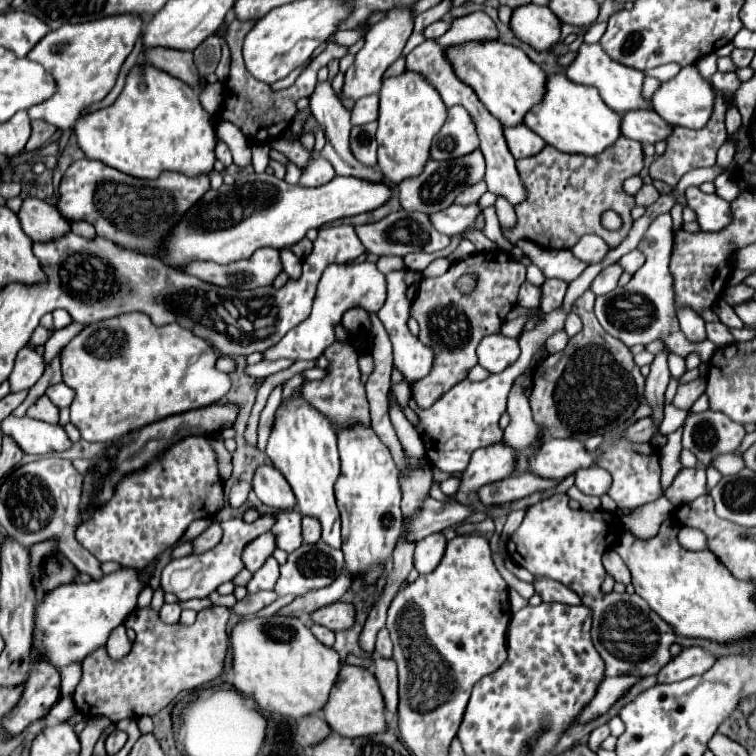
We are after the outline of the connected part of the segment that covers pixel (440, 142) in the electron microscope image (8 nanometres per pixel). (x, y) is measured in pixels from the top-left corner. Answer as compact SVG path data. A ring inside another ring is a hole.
M451 106L445 124L431 144L431 160L451 160L479 148L479 138L469 112L463 106Z

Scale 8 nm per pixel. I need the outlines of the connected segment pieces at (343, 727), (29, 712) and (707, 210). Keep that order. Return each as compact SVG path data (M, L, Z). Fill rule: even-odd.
M341 666L339 678L331 690L331 696L323 708L325 720L333 732L345 738L361 738L371 734L381 734L387 730L385 722L385 702L375 676L363 666Z
M35 662L25 682L25 692L19 704L3 720L9 734L23 732L31 722L49 714L53 704L61 698L59 672L47 662Z
M691 186L685 192L687 206L697 214L697 224L705 232L717 232L725 228L731 220L729 202L717 194L703 194L699 188Z

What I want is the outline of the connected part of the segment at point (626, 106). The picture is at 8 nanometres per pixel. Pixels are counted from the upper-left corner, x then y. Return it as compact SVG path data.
M583 44L577 52L577 58L575 62L567 68L567 78L577 82L577 84L585 84L585 86L595 86L603 98L603 102L619 112L619 114L625 114L625 112L631 112L631 110L651 110L651 100L643 98L643 80L645 80L645 74L635 70L635 68L629 68L629 66L623 66L619 62L613 62L599 44Z

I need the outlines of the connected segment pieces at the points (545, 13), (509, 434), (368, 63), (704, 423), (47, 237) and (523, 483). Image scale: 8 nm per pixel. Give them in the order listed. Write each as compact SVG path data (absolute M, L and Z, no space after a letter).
M525 4L513 10L511 16L513 34L535 48L537 52L547 52L561 40L559 18L547 8L537 4Z
M519 386L511 388L509 402L507 402L507 414L511 420L509 420L509 426L505 428L503 442L507 442L507 446L511 446L515 450L525 450L527 446L535 446L535 442L539 442L539 434L543 434L543 430L539 430L539 426L535 426L535 422L531 418L529 400L523 396Z
M393 8L389 10L387 18L377 22L365 36L365 46L357 52L353 66L349 66L349 70L345 72L345 82L343 82L343 90L341 96L349 98L349 100L359 100L363 96L369 94L377 94L381 90L383 84L383 74L385 70L401 56L409 36L413 32L413 16L409 12L409 8Z
M705 410L701 414L689 414L687 416L685 430L683 430L683 448L691 450L697 456L699 464L711 466L713 458L717 458L719 454L735 454L739 450L743 438L745 438L745 428L741 424L733 422L723 412Z
M27 198L23 202L19 220L25 234L31 236L33 242L51 242L71 232L69 222L61 218L57 208L39 198Z
M529 472L523 474L513 474L509 478L503 478L499 482L491 482L487 486L479 488L479 500L489 502L489 504L501 504L501 502L511 502L519 500L531 492L545 490L555 486L555 480L545 480L545 478L535 478Z

